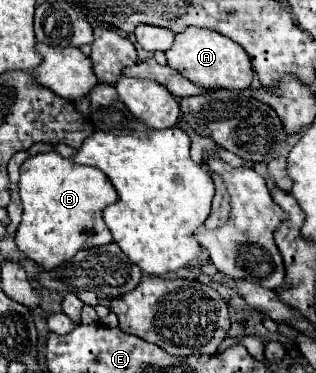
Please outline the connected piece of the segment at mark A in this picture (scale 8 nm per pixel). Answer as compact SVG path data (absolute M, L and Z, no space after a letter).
M186 28L186 32L176 34L176 40L172 48L166 52L168 66L178 70L186 80L192 80L194 84L202 88L228 88L228 90L246 90L252 84L252 64L248 54L244 54L244 48L230 38L204 30L204 28Z

